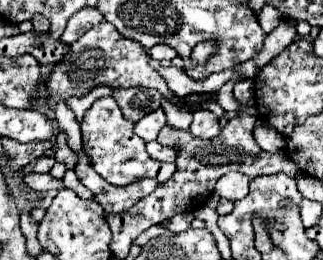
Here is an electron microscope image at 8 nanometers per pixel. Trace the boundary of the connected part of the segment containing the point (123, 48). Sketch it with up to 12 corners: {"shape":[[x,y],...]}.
{"shape":[[105,21],[71,43],[45,81],[45,107],[99,85],[179,99],[139,43]]}

